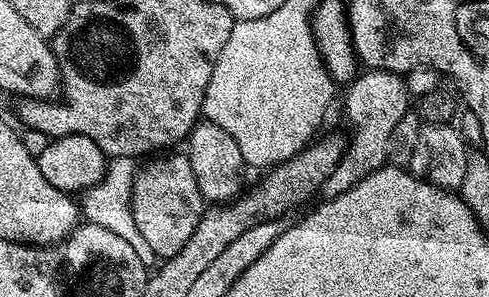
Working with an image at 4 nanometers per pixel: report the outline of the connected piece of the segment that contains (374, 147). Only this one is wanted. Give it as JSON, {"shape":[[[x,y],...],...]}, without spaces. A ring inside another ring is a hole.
{"shape":[[[370,69],[354,77],[344,90],[345,117],[353,124],[353,138],[347,141],[347,148],[341,162],[331,171],[325,181],[323,193],[326,198],[337,197],[355,183],[362,181],[369,173],[386,164],[385,144],[389,136],[397,129],[397,124],[405,117],[409,109],[411,96],[406,85],[406,78],[400,73],[388,73],[386,69]]]}

